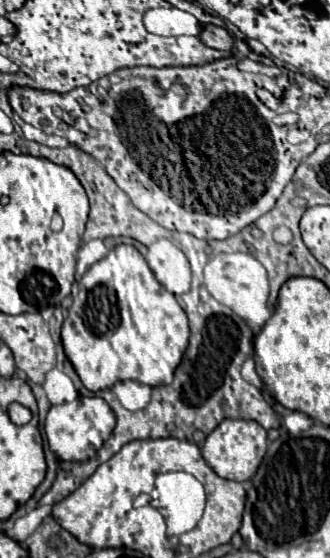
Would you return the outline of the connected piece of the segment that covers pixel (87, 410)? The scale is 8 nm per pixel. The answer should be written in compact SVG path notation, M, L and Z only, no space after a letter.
M78 397L72 403L52 405L44 423L50 449L62 461L86 461L102 447L116 425L116 417L102 397Z

